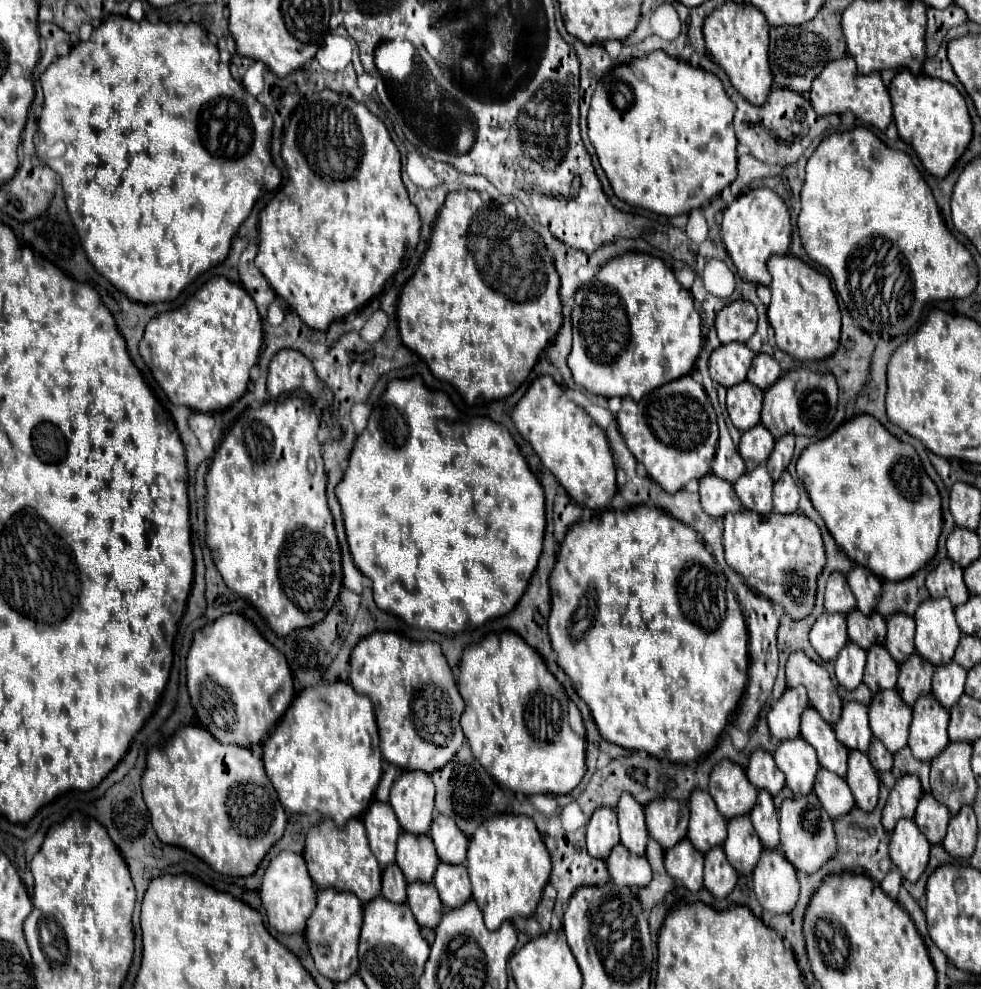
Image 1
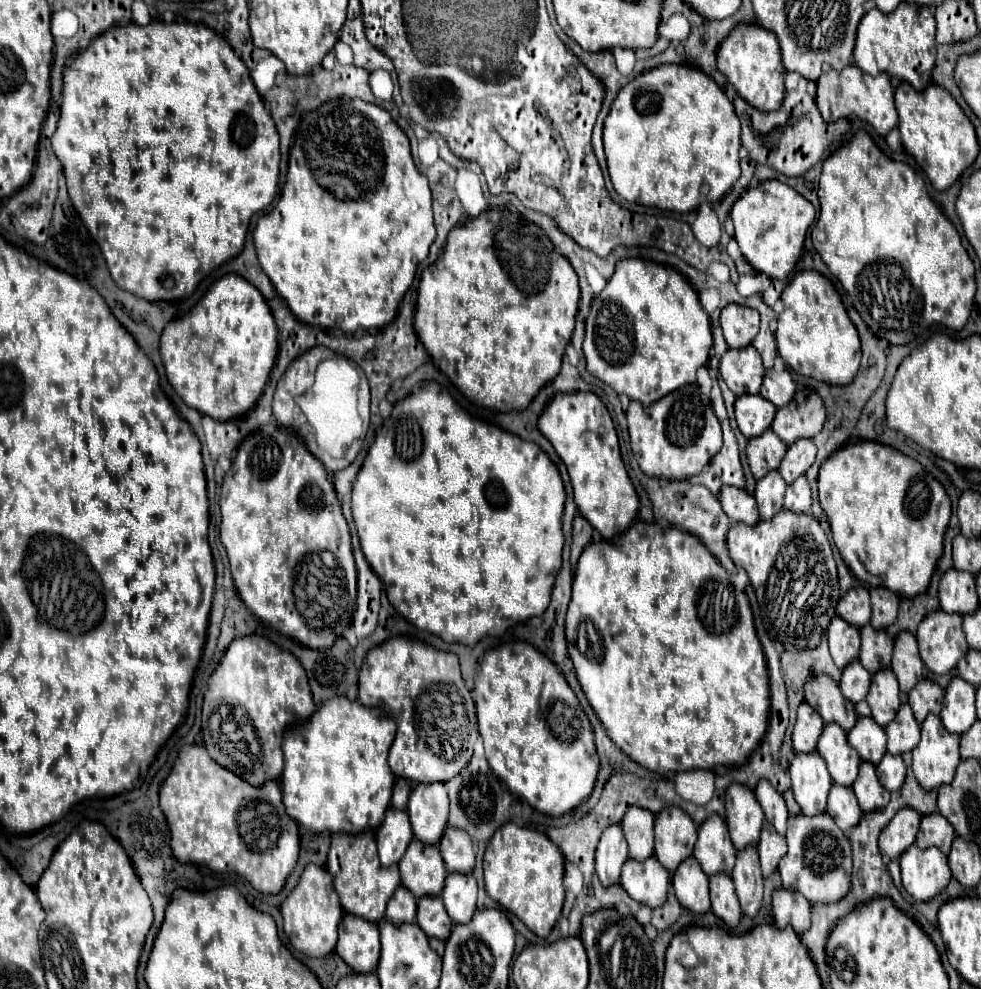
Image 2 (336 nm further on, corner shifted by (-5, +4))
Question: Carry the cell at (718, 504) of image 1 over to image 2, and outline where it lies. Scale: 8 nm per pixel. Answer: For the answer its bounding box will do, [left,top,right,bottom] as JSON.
[718,485,758,525]

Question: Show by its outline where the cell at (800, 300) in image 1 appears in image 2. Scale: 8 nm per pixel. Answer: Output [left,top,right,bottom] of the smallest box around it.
[776,271,860,385]

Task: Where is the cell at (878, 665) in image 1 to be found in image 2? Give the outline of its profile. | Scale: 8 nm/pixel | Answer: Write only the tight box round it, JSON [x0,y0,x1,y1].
[866,669,900,727]

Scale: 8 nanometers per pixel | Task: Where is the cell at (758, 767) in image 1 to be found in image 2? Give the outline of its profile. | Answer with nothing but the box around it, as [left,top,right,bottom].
[756,781,788,835]

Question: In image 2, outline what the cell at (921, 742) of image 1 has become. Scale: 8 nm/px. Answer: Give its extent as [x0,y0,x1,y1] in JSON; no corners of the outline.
[912,713,960,789]

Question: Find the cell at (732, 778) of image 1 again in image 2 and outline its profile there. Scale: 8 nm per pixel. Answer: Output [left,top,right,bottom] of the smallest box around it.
[726,783,764,849]

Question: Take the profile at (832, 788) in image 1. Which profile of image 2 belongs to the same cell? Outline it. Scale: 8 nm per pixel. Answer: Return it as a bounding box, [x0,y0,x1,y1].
[826,785,862,831]

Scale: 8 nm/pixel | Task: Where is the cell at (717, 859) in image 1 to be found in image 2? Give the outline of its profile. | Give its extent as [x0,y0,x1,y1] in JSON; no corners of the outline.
[710,873,742,927]

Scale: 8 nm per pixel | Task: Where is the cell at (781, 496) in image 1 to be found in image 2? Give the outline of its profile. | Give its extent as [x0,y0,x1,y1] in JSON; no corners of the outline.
[784,477,812,513]

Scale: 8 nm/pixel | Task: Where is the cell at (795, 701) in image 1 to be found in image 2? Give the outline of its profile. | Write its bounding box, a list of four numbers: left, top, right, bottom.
[792,703,824,753]

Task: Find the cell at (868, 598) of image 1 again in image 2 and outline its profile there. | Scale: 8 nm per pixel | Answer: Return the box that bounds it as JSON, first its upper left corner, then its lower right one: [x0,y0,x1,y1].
[870,587,900,629]

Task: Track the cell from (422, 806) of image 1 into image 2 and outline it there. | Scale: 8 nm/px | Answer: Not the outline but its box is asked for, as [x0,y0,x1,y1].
[408,783,448,845]

